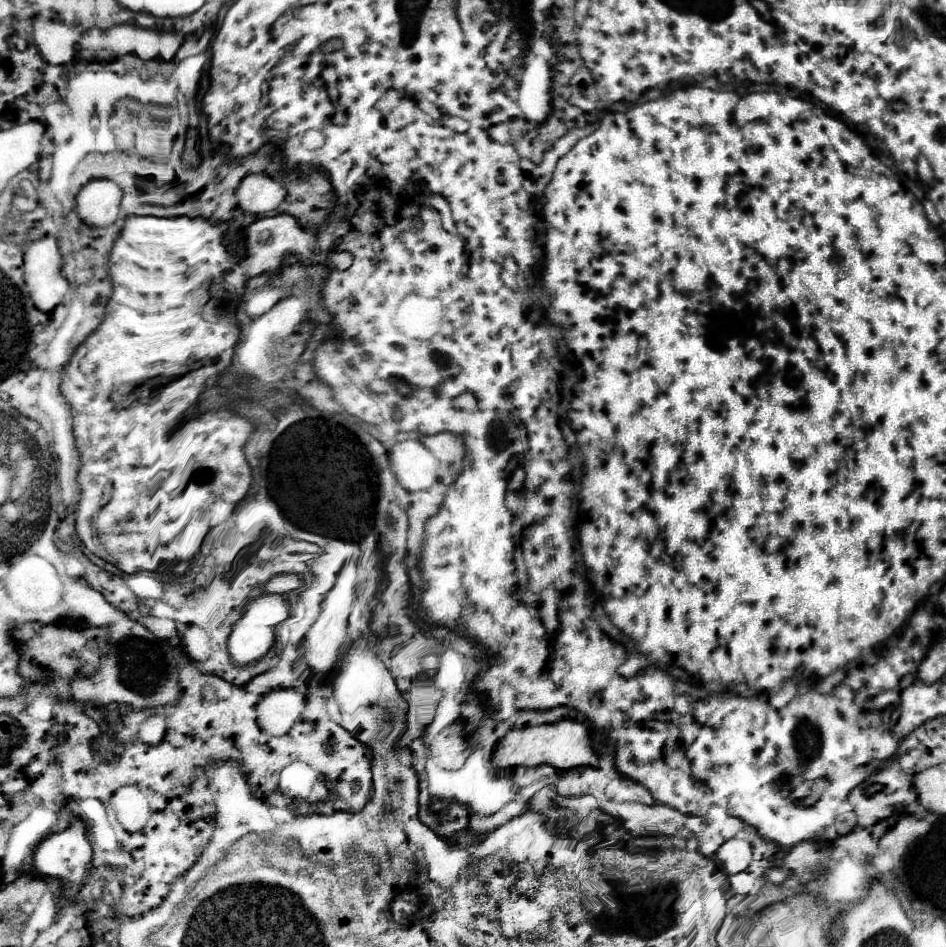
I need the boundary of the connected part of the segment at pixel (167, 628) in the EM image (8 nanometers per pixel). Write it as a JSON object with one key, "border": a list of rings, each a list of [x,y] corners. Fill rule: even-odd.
{"border":[[[129,612],[129,618],[141,622],[145,628],[149,628],[161,640],[171,638],[171,636],[177,634],[173,620],[159,620],[159,618],[153,618],[153,616],[141,616],[139,612]]]}

